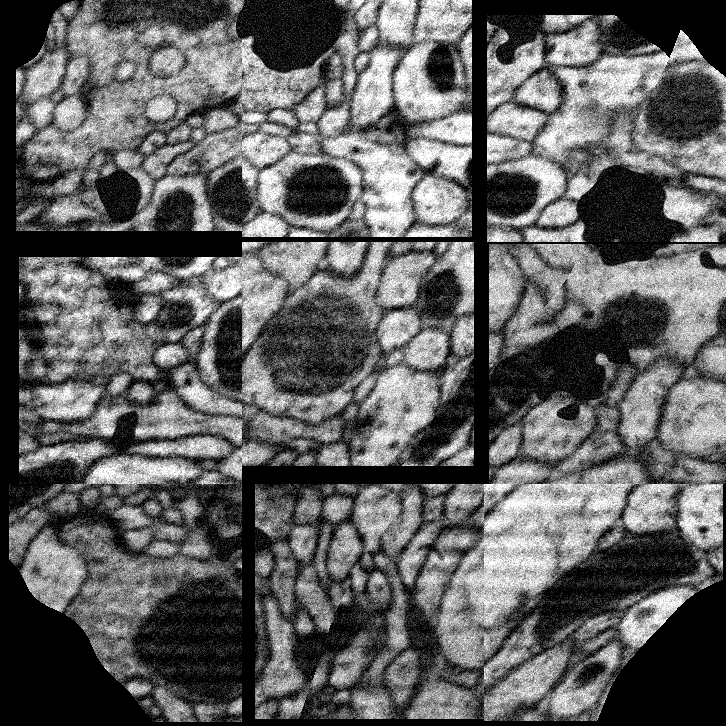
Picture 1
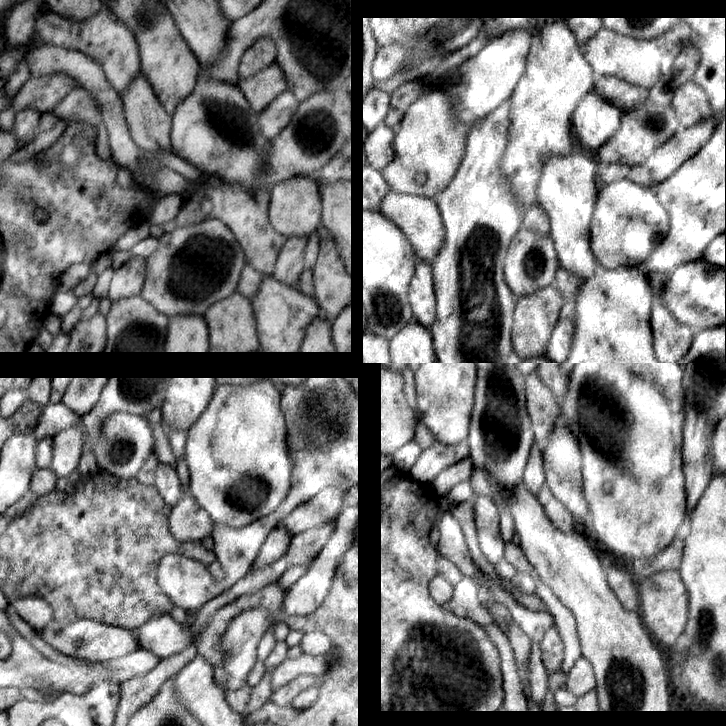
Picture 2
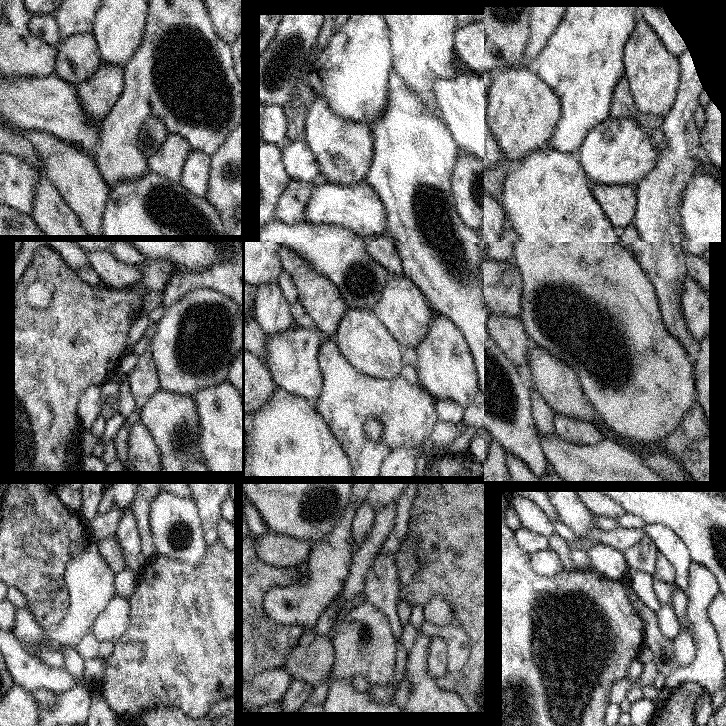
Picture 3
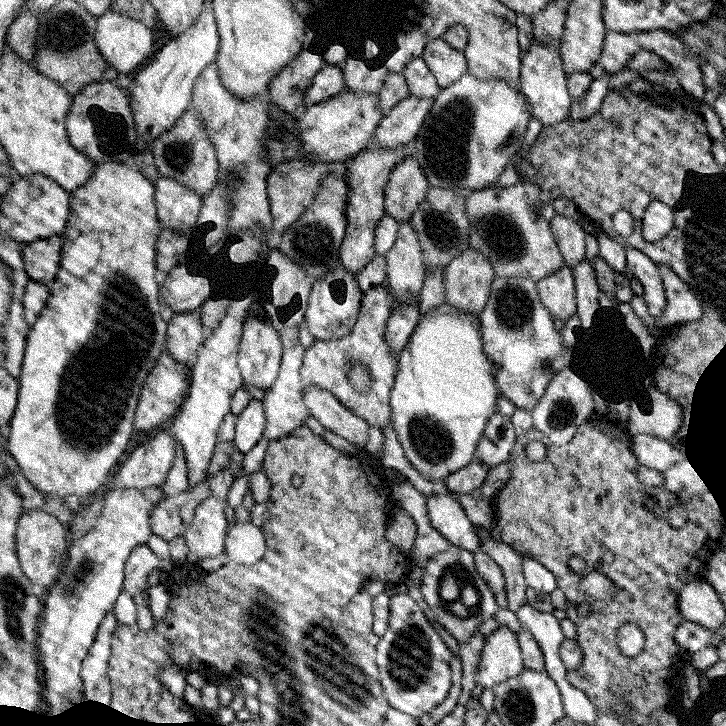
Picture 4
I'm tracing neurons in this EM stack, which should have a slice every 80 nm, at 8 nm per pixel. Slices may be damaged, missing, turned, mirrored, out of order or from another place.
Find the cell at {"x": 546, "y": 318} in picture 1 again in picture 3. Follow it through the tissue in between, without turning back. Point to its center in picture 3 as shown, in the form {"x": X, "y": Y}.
{"x": 360, "y": 207}

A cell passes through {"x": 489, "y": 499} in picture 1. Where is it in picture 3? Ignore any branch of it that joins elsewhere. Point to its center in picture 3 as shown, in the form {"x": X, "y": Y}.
{"x": 500, "y": 286}

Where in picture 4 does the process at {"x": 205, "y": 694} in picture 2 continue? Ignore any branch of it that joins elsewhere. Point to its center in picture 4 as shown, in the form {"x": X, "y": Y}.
{"x": 500, "y": 659}

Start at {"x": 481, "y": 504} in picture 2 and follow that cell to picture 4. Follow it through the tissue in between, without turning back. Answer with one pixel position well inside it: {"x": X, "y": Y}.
{"x": 205, "y": 534}

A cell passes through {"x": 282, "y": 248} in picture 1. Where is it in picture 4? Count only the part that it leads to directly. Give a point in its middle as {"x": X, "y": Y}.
{"x": 467, "y": 281}

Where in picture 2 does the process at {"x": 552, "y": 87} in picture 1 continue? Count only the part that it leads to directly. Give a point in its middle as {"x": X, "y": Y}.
{"x": 258, "y": 58}

